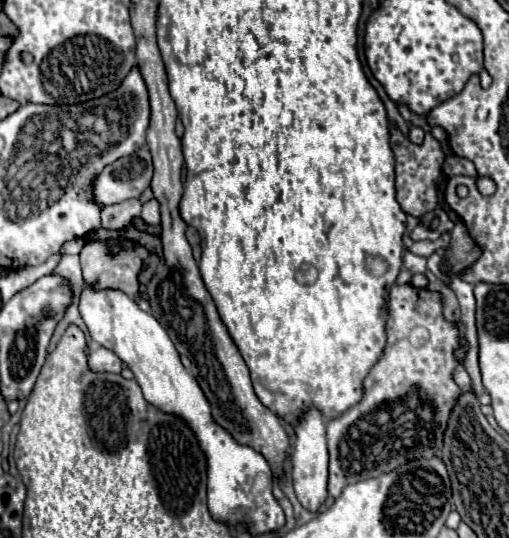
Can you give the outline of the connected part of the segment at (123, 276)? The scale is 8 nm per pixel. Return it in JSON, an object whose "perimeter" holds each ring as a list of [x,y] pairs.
{"perimeter":[[[87,243],[81,249],[81,269],[87,287],[121,289],[129,297],[137,297],[139,293],[137,275],[141,269],[141,259],[137,249],[109,255],[105,243]]]}

